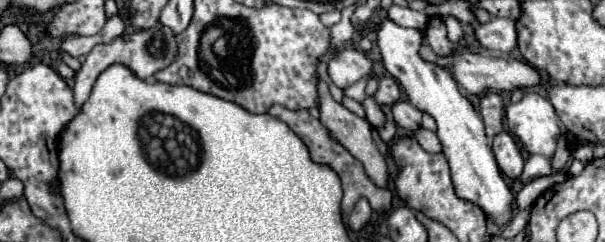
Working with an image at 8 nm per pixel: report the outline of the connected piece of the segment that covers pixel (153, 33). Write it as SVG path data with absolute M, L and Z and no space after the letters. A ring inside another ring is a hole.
M156 23L156 27L150 27L150 29L138 29L138 31L132 31L132 33L124 33L120 37L116 37L112 43L100 43L96 45L86 61L82 63L80 71L76 73L76 79L74 79L74 101L76 101L76 107L80 107L88 95L90 95L90 89L96 81L96 77L112 63L122 63L126 67L130 67L140 79L148 79L152 77L156 71L168 67L176 55L178 55L178 45L176 45L176 37L172 31L164 31L166 27L162 27L160 23Z

